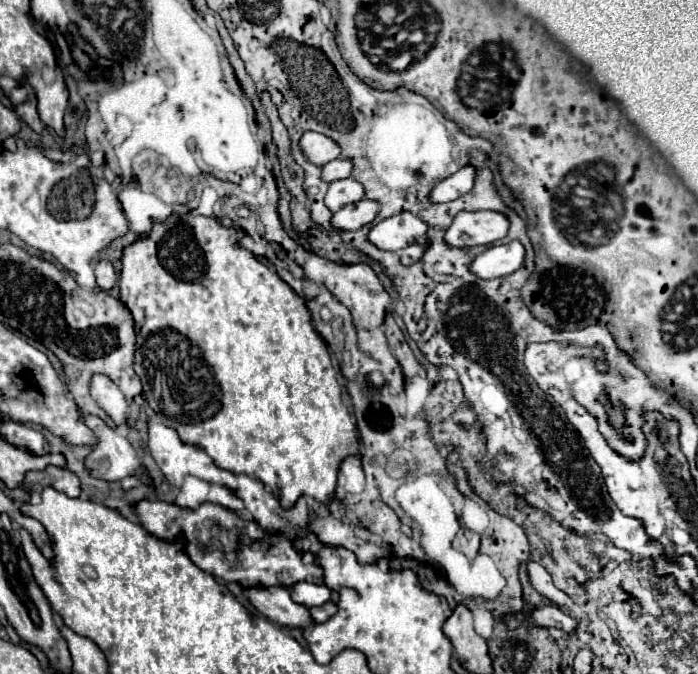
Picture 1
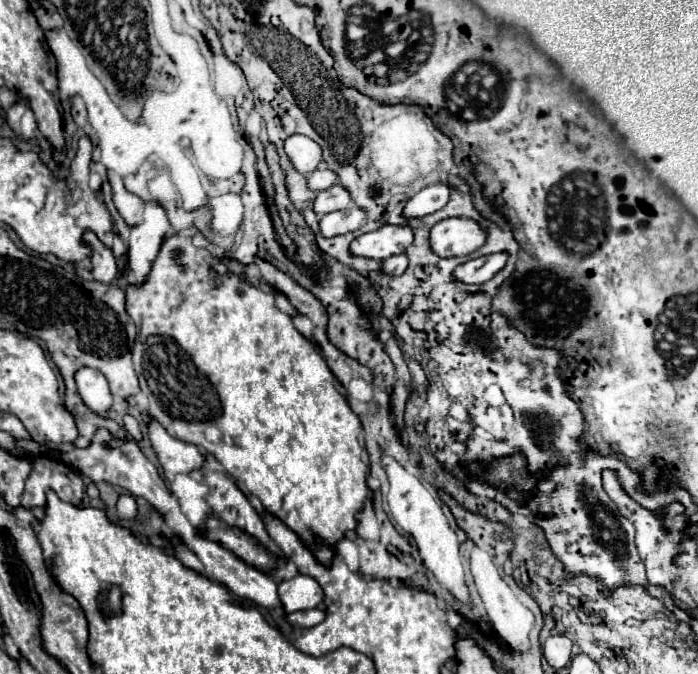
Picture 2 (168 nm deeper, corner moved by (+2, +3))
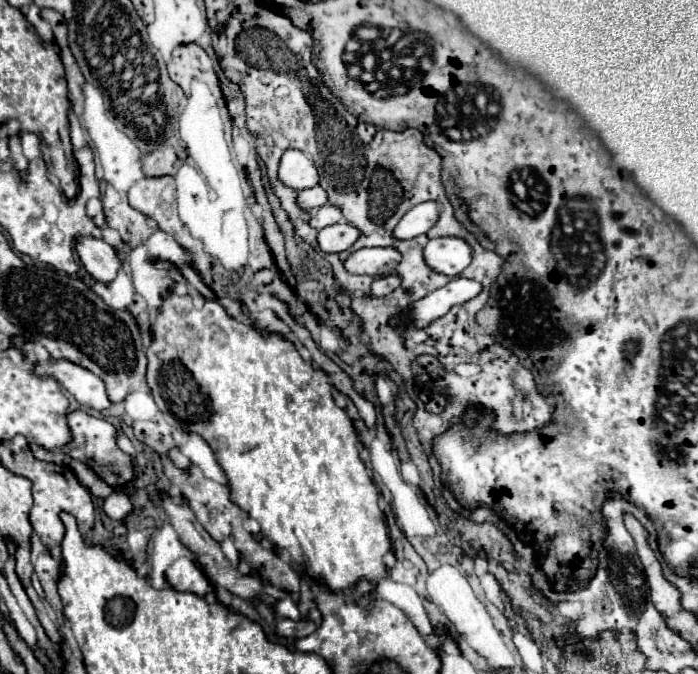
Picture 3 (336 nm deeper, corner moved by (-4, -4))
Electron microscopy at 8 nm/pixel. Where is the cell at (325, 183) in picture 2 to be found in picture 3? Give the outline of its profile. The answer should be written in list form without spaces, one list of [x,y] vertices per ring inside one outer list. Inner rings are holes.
[[[319,185],[297,193],[297,205],[299,205],[303,211],[323,207],[325,203],[327,203],[327,193],[325,193],[325,191],[323,191]]]

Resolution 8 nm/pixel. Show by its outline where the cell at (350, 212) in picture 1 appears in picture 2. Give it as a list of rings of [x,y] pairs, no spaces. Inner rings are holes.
[[[351,206],[347,210],[325,214],[319,222],[319,228],[321,228],[321,234],[327,236],[327,238],[339,236],[339,234],[345,234],[345,232],[357,230],[365,222],[365,216],[367,214],[359,206]]]

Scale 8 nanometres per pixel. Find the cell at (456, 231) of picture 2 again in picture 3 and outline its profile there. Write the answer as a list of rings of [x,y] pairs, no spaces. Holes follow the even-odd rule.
[[[457,237],[431,239],[423,249],[423,257],[433,271],[457,277],[471,263],[471,247]]]

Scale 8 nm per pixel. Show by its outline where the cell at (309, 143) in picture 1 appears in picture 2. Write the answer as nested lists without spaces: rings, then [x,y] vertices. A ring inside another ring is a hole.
[[[293,134],[291,138],[287,138],[285,152],[287,152],[291,164],[301,174],[313,172],[319,166],[319,162],[323,160],[323,150],[319,148],[319,144],[303,134]]]

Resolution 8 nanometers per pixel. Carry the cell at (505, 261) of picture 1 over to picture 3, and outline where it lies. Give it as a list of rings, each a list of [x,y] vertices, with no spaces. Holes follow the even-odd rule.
[[[455,277],[445,287],[429,293],[419,301],[413,301],[405,311],[397,313],[389,321],[389,325],[399,327],[401,323],[407,323],[407,327],[415,327],[415,329],[429,327],[429,323],[433,323],[441,315],[447,315],[451,307],[473,299],[479,291],[481,291],[481,283],[473,279]]]

